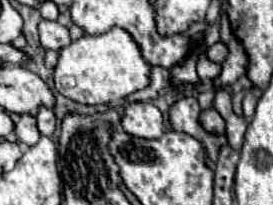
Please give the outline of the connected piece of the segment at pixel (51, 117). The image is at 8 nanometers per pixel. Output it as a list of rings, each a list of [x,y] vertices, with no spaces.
[[[41,106],[41,110],[37,112],[37,128],[41,134],[45,136],[53,136],[55,130],[55,112],[47,106]]]

